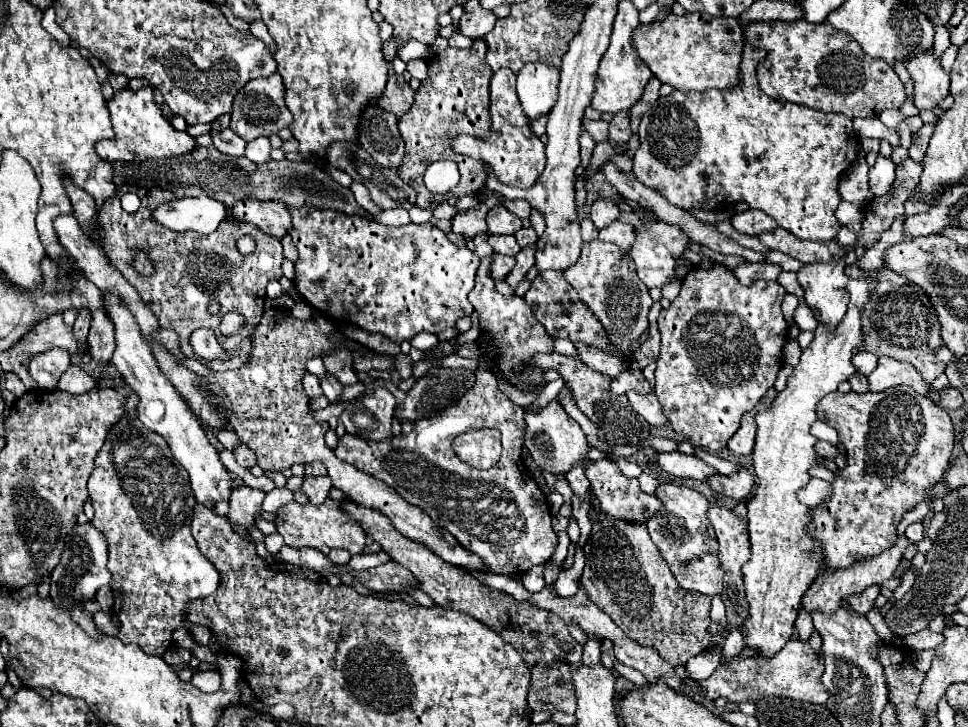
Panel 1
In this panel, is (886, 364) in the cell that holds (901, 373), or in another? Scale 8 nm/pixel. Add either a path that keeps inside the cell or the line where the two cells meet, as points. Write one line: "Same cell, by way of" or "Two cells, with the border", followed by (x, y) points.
Same cell, by way of (894, 369)

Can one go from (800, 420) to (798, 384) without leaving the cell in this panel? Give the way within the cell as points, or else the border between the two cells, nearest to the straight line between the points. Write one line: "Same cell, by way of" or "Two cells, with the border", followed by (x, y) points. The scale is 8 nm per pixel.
Same cell, by way of (806, 402)

